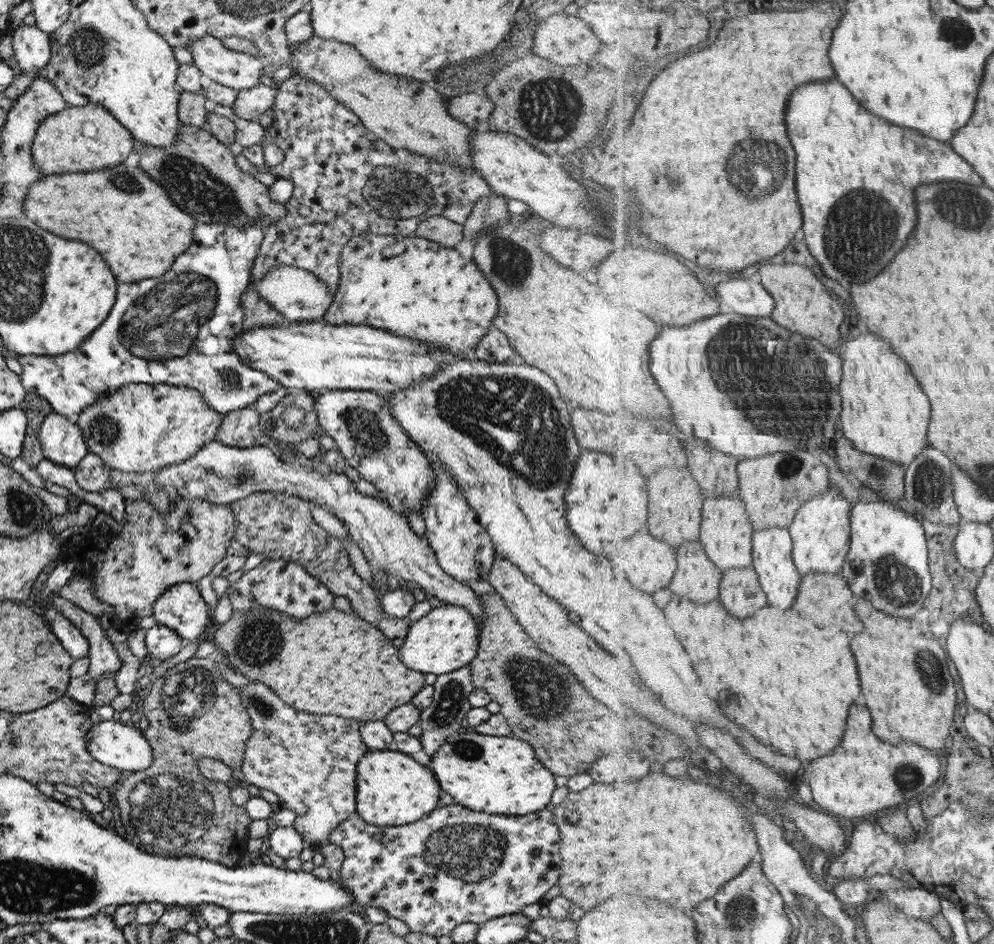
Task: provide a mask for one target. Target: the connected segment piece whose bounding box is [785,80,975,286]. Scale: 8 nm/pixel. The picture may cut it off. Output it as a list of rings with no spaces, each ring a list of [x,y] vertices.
[[[817,81],[799,86],[799,90],[794,90],[785,114],[786,126],[791,130],[791,142],[799,154],[797,192],[808,250],[819,264],[823,264],[827,276],[843,282],[845,286],[875,278],[877,272],[889,266],[903,250],[907,238],[917,226],[915,188],[941,180],[973,182],[973,166],[945,141],[921,136],[920,130],[893,126],[889,122],[883,124],[883,120],[867,112],[865,106],[861,106],[859,100],[841,86],[841,82]]]

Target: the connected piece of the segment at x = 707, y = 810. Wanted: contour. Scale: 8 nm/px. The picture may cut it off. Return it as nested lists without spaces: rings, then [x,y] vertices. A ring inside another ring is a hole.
[[[649,774],[647,778],[641,780],[641,784],[639,782],[627,782],[625,784],[625,781],[617,781],[615,784],[590,781],[585,790],[579,790],[579,792],[568,791],[559,806],[554,806],[552,811],[552,820],[555,827],[557,827],[561,844],[559,848],[561,870],[556,884],[559,888],[559,894],[567,901],[577,904],[583,910],[591,910],[597,902],[605,900],[611,894],[633,894],[633,892],[637,892],[641,896],[645,894],[649,898],[667,900],[675,908],[679,908],[683,912],[691,912],[701,902],[713,899],[719,893],[721,886],[725,887],[727,882],[738,877],[747,867],[760,858],[761,851],[758,835],[753,830],[751,822],[749,822],[750,814],[752,814],[751,808],[748,805],[744,806],[741,800],[733,798],[731,793],[706,782],[690,778],[687,775],[673,778],[669,774]],[[651,776],[655,776],[657,784],[661,784],[661,786],[651,786]]]

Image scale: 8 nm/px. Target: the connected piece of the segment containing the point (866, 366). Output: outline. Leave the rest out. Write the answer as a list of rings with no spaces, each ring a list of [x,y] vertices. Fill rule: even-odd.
[[[858,329],[857,337],[853,337],[842,346],[843,380],[841,393],[843,401],[843,430],[845,436],[851,439],[857,450],[892,460],[909,466],[929,444],[923,445],[930,436],[931,404],[927,394],[921,390],[921,384],[915,380],[909,364],[895,354],[893,346],[879,338],[878,334],[861,334]]]

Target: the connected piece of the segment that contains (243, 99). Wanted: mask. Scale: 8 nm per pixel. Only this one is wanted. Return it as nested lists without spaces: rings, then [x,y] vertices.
[[[257,83],[254,87],[238,90],[231,110],[237,118],[255,120],[264,110],[271,110],[276,88]]]

